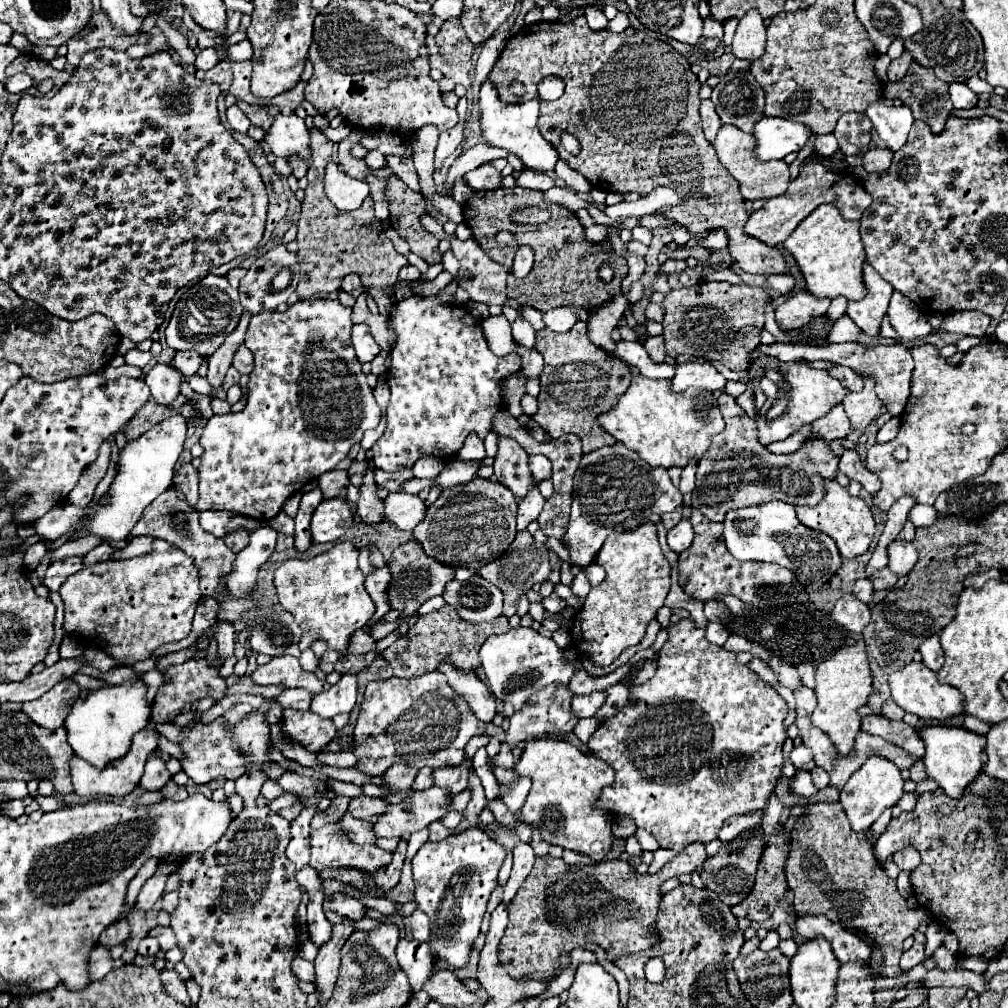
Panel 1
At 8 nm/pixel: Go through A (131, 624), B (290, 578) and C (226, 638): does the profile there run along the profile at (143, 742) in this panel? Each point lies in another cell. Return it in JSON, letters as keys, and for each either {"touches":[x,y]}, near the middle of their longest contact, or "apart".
{"A":"apart","B":"apart","C":"apart"}

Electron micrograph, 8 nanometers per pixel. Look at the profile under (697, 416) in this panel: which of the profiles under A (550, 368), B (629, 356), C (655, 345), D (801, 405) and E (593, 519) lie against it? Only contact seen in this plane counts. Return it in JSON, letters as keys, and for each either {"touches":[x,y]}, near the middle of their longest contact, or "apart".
{"A":{"touches":[608,409]},"B":{"touches":[653,378]},"C":"apart","D":"apart","E":{"touches":[639,456]}}

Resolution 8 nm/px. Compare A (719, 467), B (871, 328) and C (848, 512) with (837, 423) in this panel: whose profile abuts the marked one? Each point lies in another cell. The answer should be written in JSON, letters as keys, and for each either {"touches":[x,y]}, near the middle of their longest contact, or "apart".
{"A":{"touches":[820,438]},"B":"apart","C":"apart"}

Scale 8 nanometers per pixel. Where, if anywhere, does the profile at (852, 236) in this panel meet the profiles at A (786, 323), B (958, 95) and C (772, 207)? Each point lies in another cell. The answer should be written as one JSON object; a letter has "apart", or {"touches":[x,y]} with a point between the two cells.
{"A":{"touches":[817,297]},"B":"apart","C":{"touches":[815,209]}}

